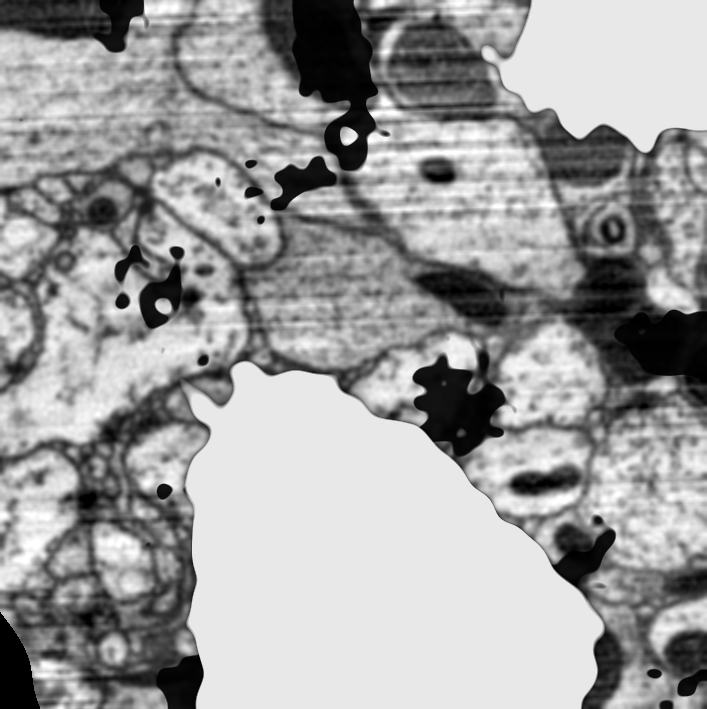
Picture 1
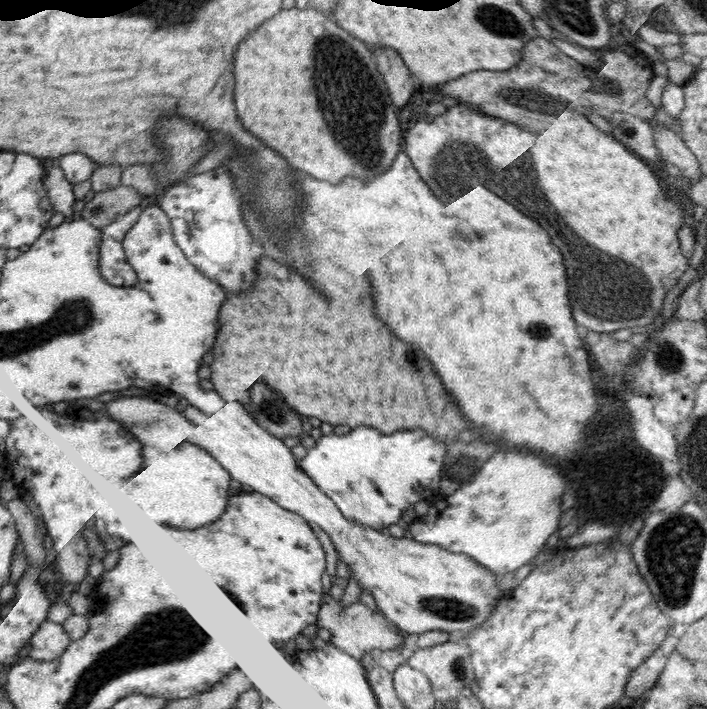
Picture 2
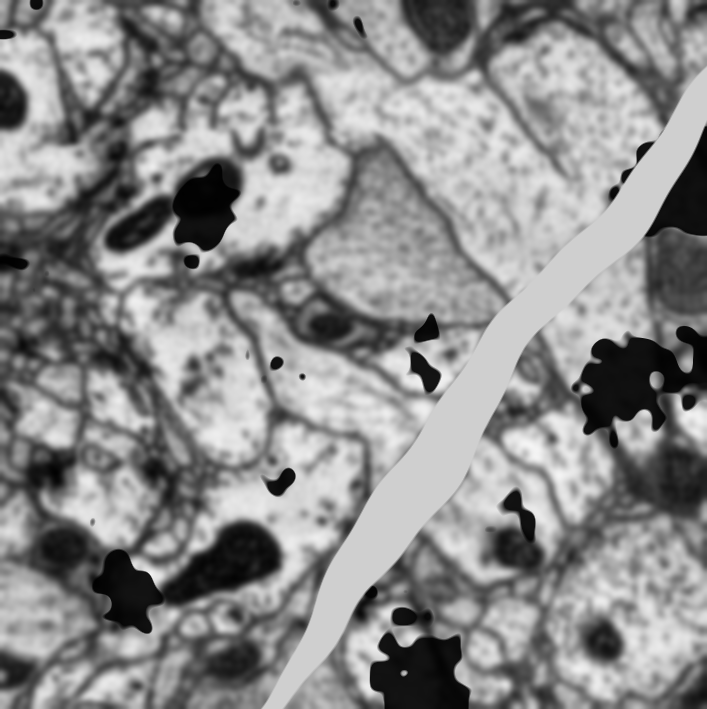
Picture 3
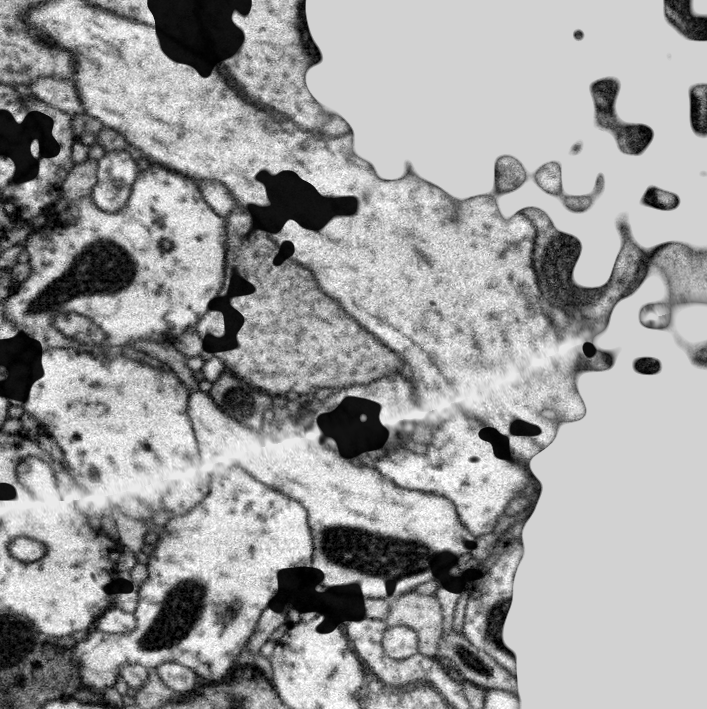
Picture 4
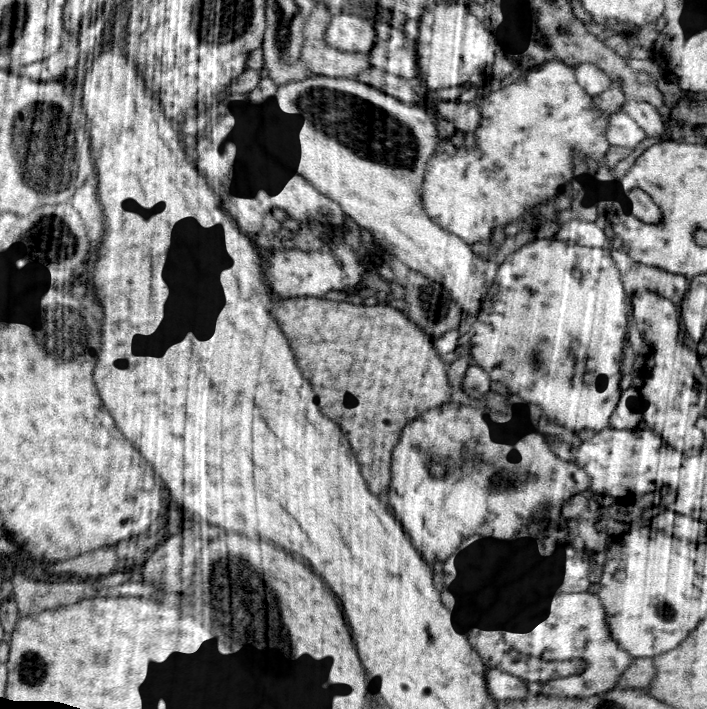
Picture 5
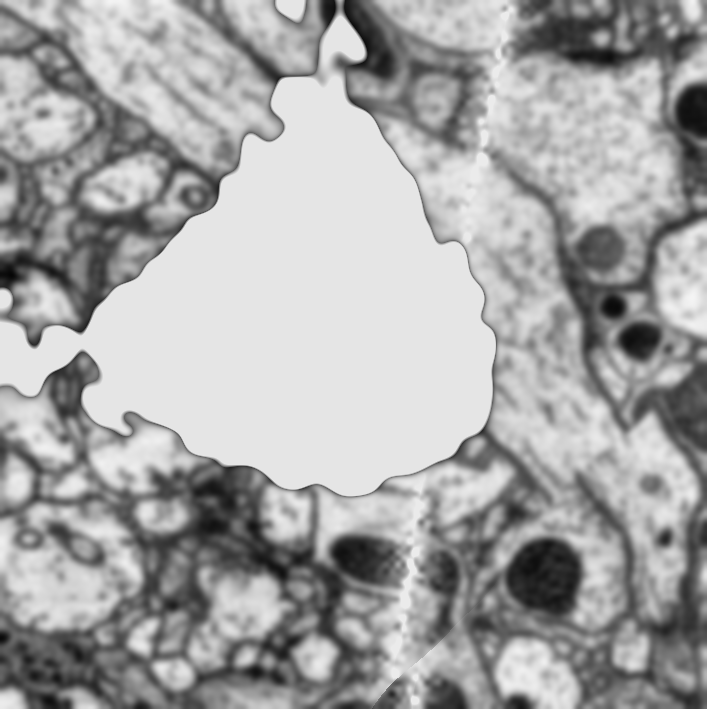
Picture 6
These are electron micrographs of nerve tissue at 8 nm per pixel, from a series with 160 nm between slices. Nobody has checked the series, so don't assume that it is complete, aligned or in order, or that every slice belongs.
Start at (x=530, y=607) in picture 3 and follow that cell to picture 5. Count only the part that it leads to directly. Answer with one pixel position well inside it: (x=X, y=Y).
(x=322, y=59)

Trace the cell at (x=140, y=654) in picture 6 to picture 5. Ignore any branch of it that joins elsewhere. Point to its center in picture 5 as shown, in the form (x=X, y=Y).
(x=621, y=131)

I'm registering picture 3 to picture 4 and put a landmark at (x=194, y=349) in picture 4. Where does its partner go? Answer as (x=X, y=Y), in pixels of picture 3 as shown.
(x=278, y=272)

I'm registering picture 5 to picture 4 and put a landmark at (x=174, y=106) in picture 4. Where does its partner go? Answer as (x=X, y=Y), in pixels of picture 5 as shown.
(x=392, y=619)

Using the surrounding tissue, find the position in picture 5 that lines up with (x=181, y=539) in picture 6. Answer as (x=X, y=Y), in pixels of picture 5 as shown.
(x=560, y=202)

